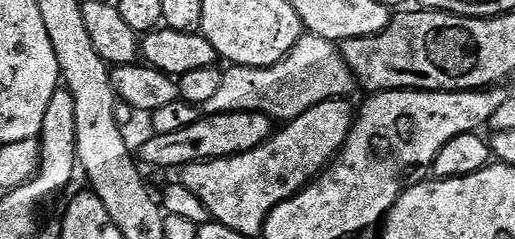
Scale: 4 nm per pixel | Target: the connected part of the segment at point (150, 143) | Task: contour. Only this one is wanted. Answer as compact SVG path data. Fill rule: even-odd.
M231 111L230 113L209 113L189 127L171 134L149 135L141 149L140 160L161 169L180 170L186 165L200 161L214 161L224 157L234 157L251 151L268 141L275 132L274 122L267 115L251 111Z

